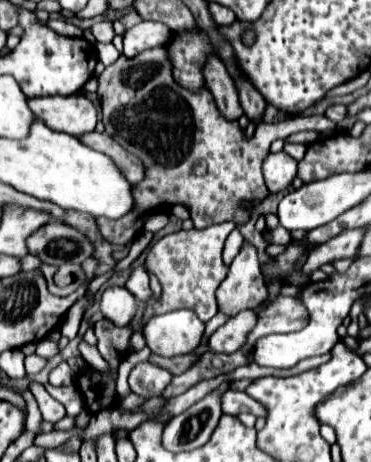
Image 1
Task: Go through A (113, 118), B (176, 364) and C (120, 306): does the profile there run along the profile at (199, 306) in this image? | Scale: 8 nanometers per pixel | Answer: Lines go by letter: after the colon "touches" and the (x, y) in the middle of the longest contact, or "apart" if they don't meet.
A: touches (214, 224)
B: apart
C: apart

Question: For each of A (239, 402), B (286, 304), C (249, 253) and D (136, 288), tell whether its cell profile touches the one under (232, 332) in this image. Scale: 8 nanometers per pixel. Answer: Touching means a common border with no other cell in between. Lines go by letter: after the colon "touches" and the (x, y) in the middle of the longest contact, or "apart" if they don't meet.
A: apart
B: touches (254, 326)
C: touches (243, 310)
D: apart

